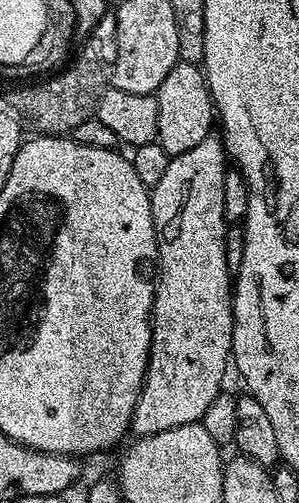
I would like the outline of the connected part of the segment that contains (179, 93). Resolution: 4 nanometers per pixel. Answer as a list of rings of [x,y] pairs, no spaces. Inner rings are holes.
[[[178,60],[177,65],[167,71],[167,79],[159,83],[155,96],[159,107],[156,142],[163,147],[163,151],[167,151],[171,159],[183,155],[183,151],[191,151],[191,147],[203,143],[203,139],[207,139],[214,132],[213,96],[200,64]]]

